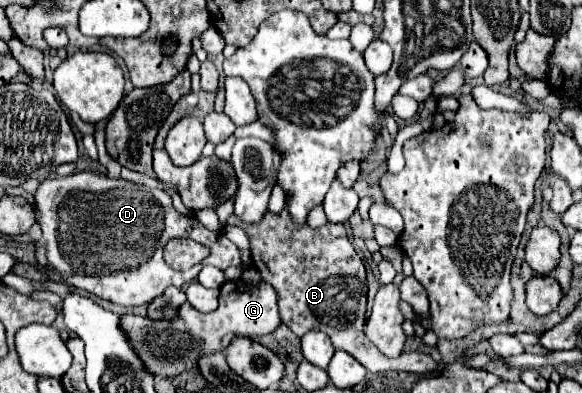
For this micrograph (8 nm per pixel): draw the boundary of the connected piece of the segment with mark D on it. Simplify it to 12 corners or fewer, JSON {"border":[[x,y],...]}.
{"border":[[98,172],[44,180],[38,264],[126,308],[242,262],[170,194]]}

